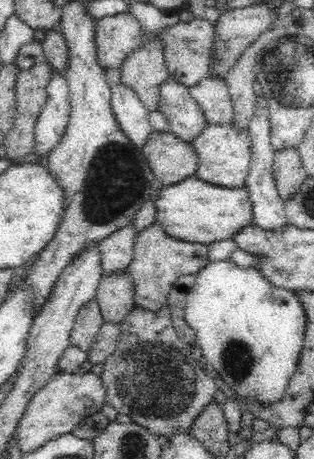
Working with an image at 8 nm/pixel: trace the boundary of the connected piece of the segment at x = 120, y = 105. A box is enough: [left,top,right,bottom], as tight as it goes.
[111,86,153,147]

